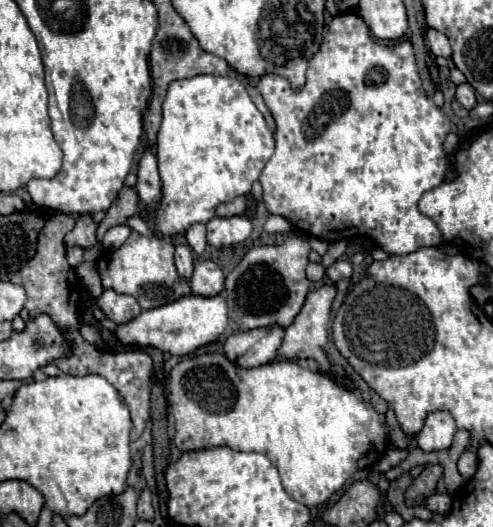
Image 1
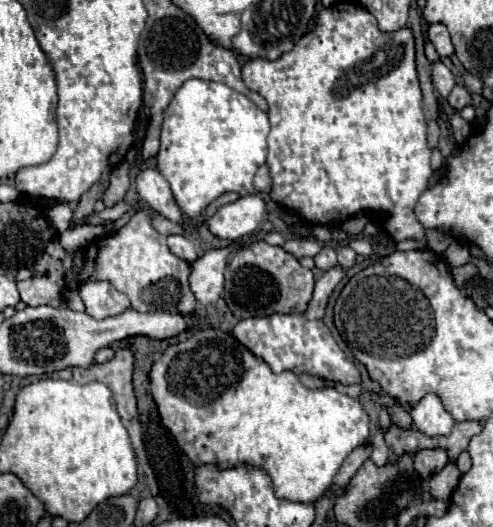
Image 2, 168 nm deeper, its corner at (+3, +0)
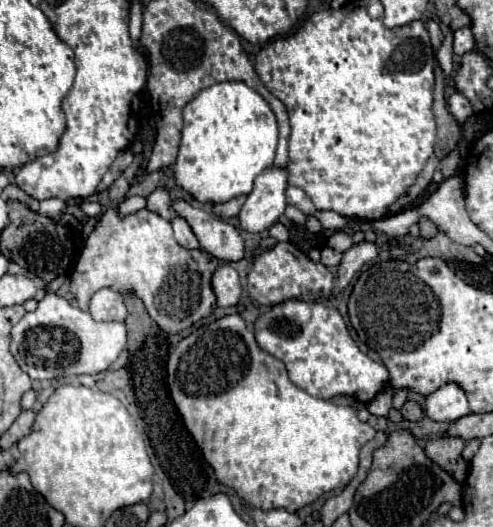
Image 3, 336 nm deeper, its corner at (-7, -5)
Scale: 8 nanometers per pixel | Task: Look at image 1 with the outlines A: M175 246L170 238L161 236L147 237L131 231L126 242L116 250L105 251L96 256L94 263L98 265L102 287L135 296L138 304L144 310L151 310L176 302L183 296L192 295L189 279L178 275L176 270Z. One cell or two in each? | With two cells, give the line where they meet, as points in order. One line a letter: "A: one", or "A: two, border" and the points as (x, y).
A: one

